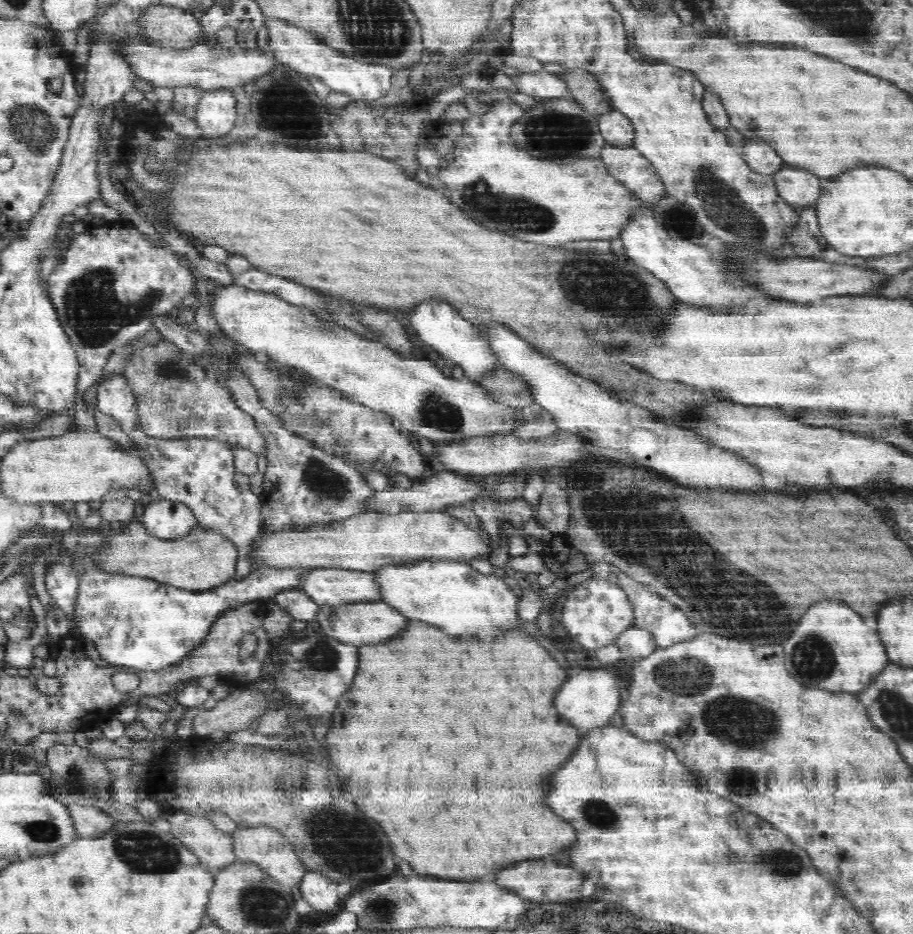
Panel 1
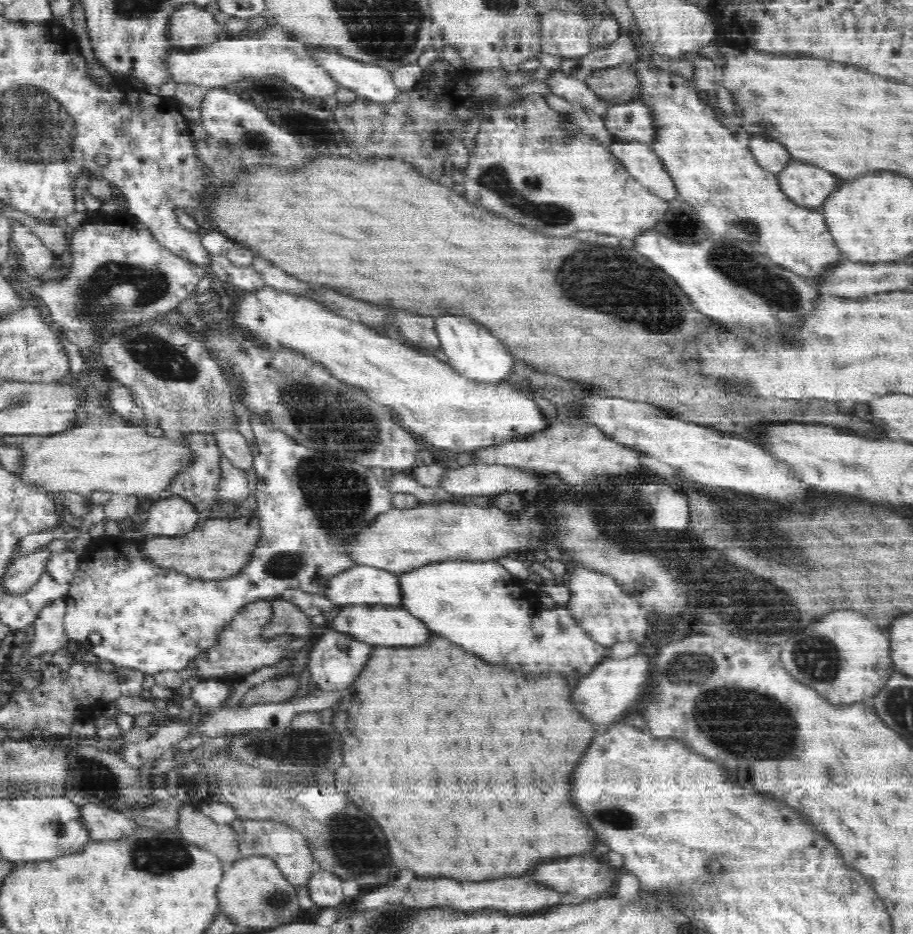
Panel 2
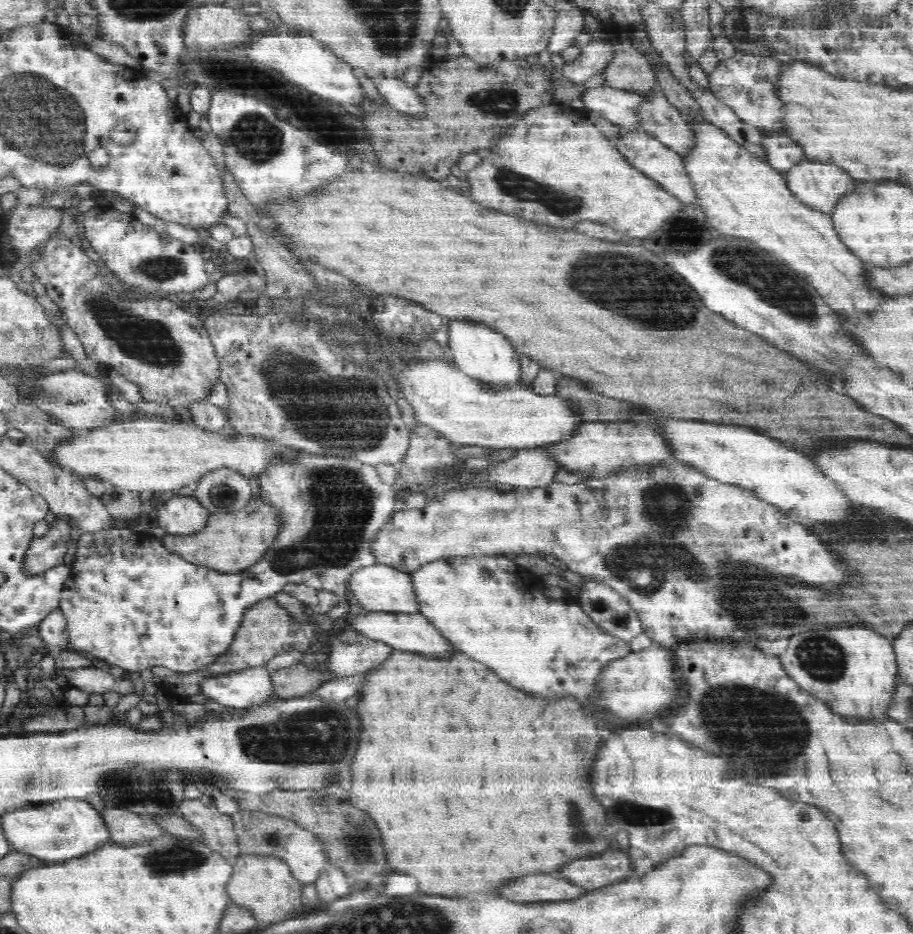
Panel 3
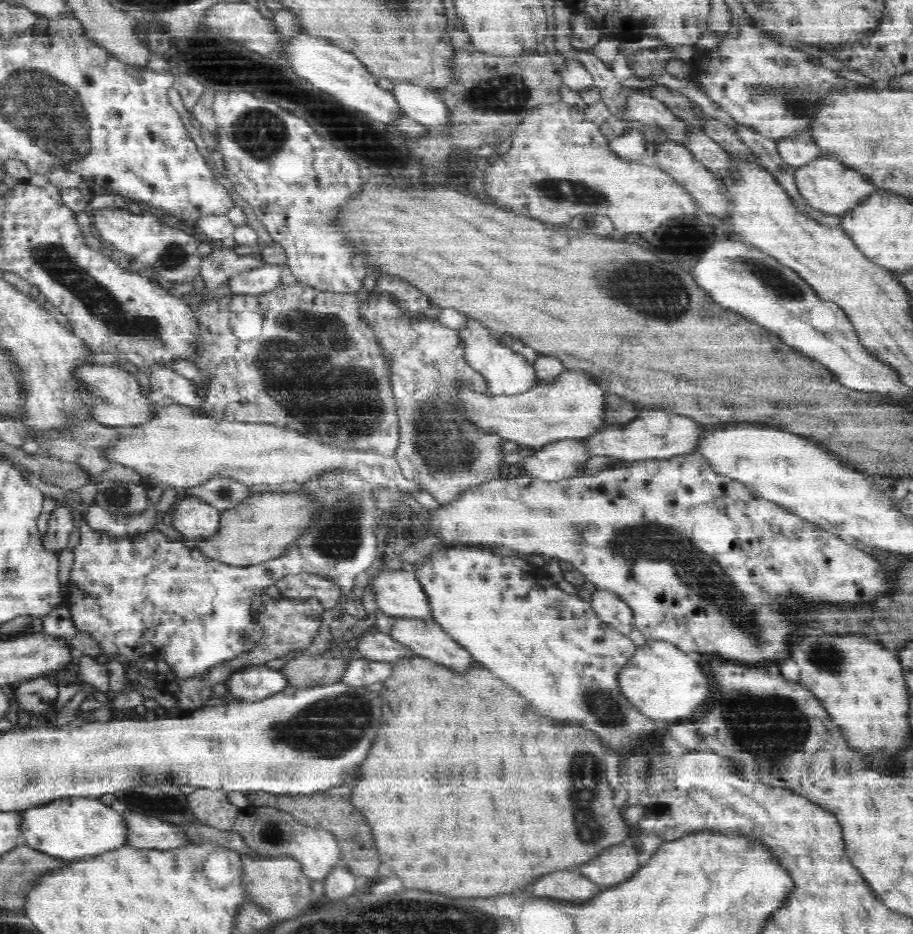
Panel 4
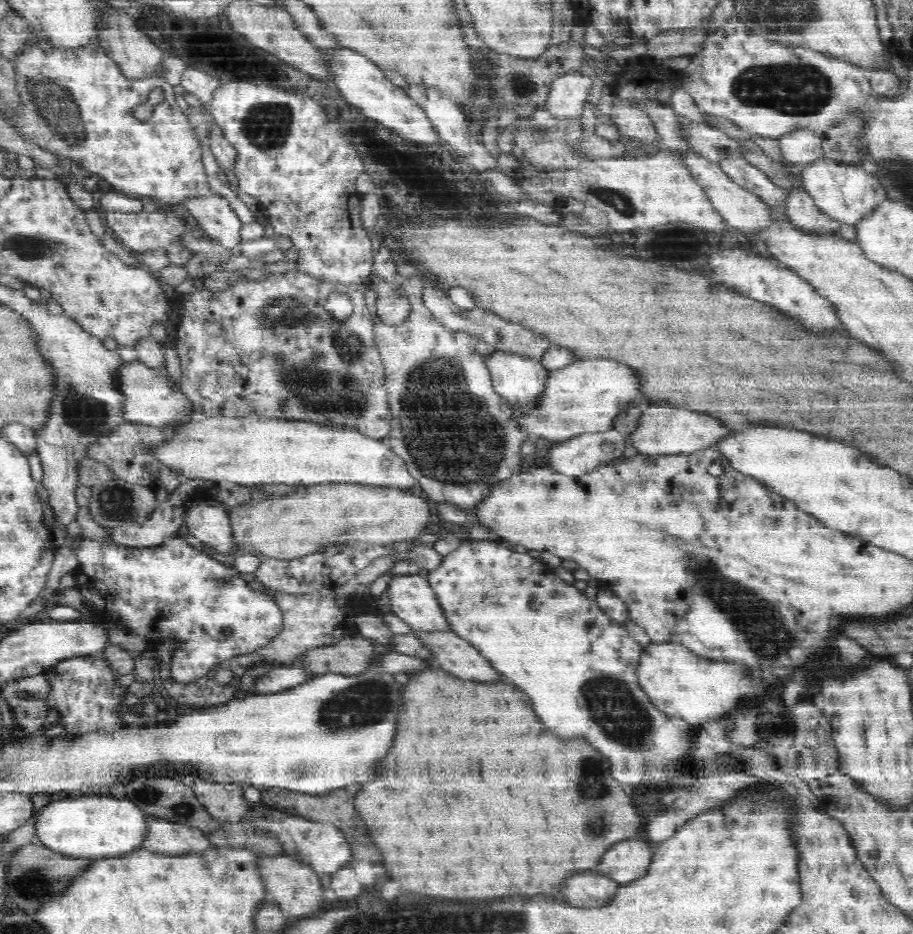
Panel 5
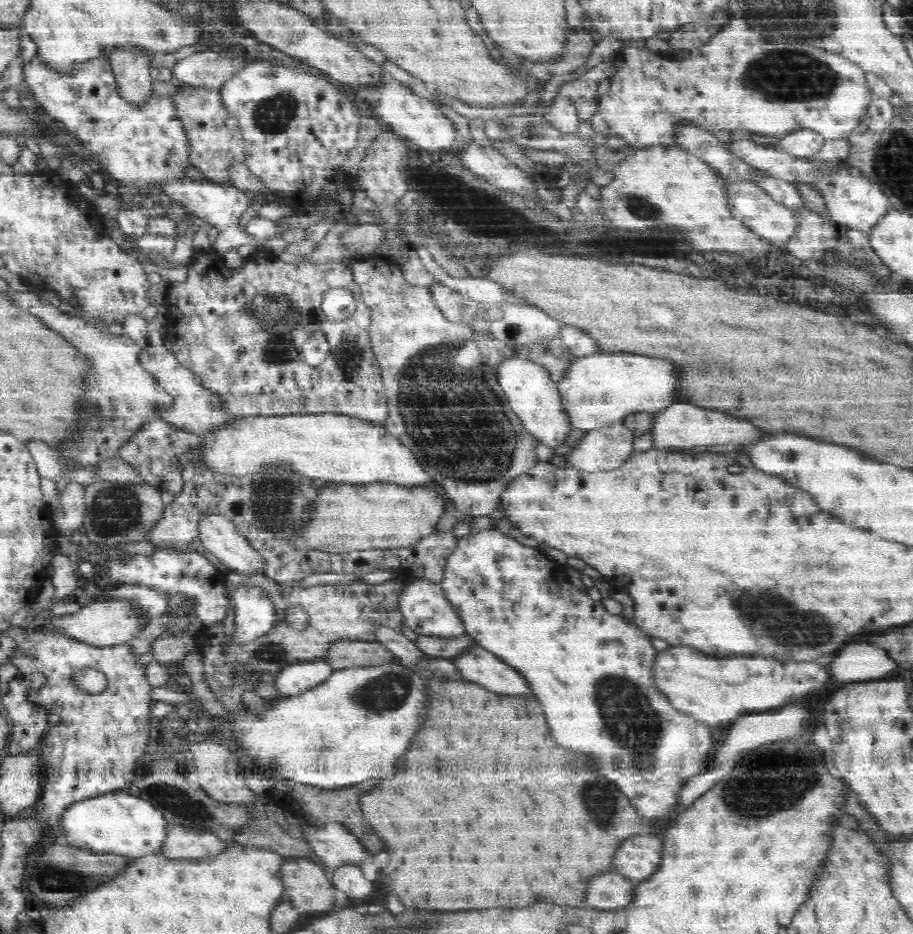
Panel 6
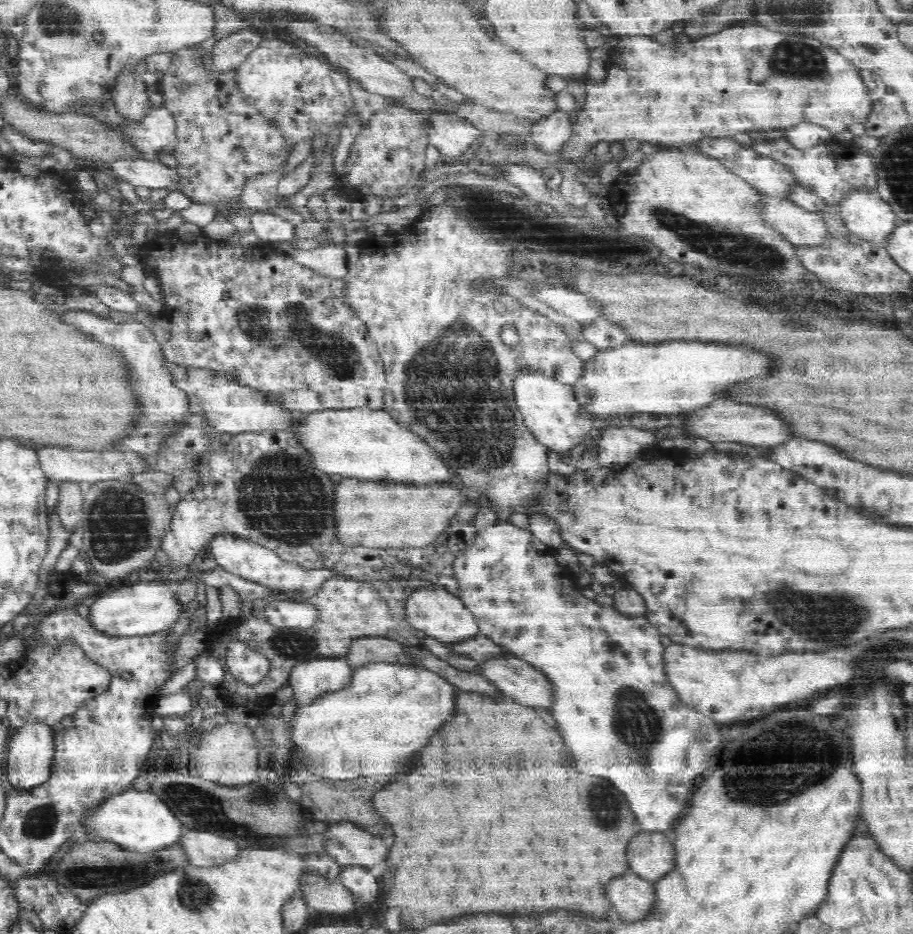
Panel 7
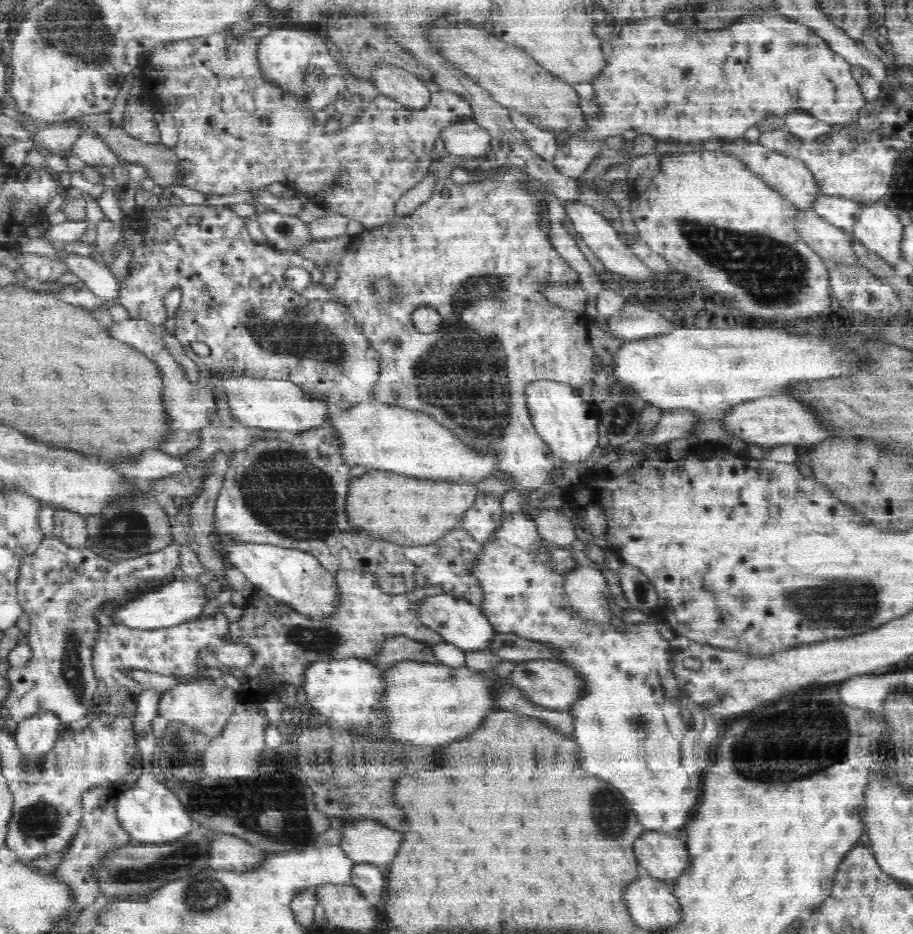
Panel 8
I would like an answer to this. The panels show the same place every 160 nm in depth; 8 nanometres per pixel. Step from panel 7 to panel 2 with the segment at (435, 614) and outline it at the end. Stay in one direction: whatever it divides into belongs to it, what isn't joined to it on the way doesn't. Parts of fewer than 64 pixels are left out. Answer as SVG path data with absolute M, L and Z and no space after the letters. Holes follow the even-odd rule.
M359 564L353 569L340 573L329 582L329 589L325 593L337 606L384 606L384 607L404 607L404 594L401 587L401 577L394 571Z

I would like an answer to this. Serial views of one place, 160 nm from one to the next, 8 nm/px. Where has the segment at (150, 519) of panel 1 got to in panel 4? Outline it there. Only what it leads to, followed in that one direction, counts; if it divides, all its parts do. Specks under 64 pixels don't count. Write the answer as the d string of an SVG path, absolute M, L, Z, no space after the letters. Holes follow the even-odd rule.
M181 495L174 505L172 526L187 540L216 536L221 528L222 510L189 495Z

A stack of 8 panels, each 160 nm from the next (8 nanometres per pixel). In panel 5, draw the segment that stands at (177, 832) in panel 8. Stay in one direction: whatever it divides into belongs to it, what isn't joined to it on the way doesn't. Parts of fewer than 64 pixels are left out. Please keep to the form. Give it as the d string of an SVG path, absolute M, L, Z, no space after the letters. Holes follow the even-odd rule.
M62 796L56 803L48 804L40 812L36 822L36 836L39 843L49 846L68 856L100 858L118 856L141 851L150 838L150 812L128 798L116 796Z

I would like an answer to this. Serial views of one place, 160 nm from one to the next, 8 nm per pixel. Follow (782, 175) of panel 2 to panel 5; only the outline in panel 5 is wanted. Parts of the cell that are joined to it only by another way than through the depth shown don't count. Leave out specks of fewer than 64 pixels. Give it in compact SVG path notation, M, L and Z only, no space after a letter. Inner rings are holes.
M826 158L805 164L800 169L806 193L815 200L818 208L842 225L855 227L869 217L877 206L888 200L886 190L882 190L874 174L867 165L847 165Z

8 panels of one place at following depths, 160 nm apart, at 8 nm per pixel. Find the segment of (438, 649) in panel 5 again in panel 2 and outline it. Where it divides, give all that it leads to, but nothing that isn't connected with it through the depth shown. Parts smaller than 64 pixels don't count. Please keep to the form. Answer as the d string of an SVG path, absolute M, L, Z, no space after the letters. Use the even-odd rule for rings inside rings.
M344 606L343 609L333 618L333 630L346 632L354 638L362 638L362 642L378 644L378 646L422 646L430 642L432 632L428 626L418 620L417 616L410 614L404 607L384 607L384 606Z

